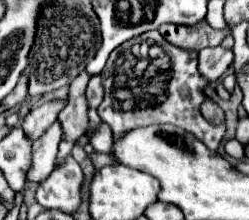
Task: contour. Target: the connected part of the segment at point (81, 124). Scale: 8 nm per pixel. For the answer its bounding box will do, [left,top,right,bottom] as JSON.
[58,73,90,143]

